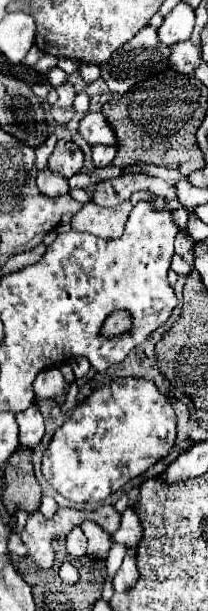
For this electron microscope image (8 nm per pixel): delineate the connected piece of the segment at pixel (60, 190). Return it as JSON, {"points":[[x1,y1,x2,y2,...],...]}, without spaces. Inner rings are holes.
{"points":[[48,167,38,171,36,183,38,183,38,189,48,197,60,197,60,195,68,193,68,179,52,173]]}

